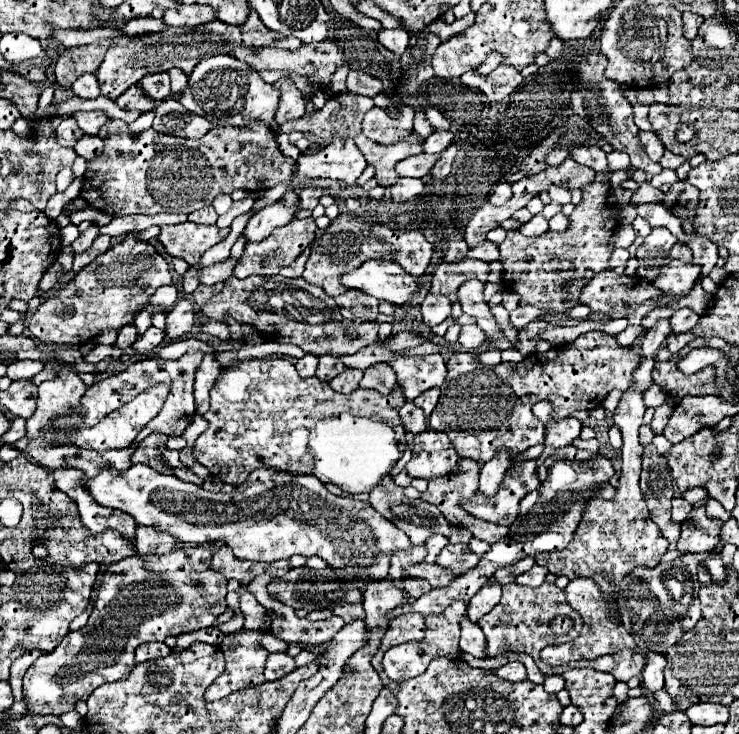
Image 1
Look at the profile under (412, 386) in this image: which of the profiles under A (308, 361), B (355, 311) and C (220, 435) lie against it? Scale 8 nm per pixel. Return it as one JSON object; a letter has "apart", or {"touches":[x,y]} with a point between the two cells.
{"A":"apart","B":"apart","C":{"touches":[402,392]}}

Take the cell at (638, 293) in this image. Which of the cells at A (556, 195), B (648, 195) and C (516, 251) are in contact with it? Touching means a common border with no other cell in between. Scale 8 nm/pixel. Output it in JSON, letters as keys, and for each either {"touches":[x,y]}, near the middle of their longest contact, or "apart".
{"A":"apart","B":"apart","C":{"touches":[588,282]}}

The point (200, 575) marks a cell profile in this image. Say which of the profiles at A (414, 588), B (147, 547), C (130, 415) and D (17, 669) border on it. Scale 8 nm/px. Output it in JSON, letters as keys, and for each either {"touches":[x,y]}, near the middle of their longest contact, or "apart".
{"A":"apart","B":{"touches":[155,553]},"C":"apart","D":{"touches":[24,674]}}

